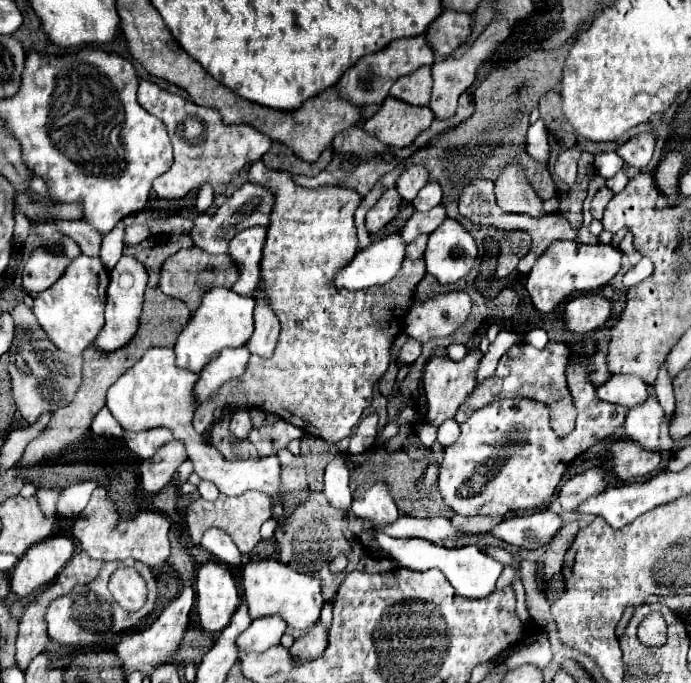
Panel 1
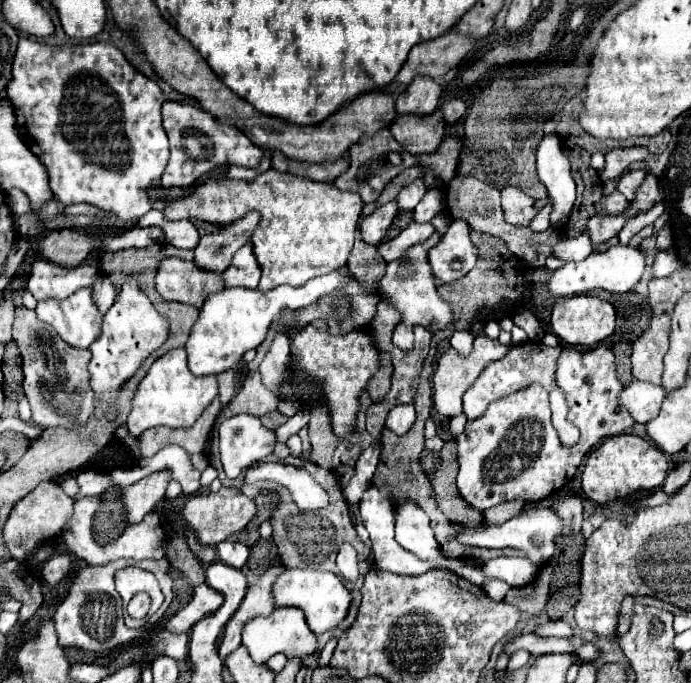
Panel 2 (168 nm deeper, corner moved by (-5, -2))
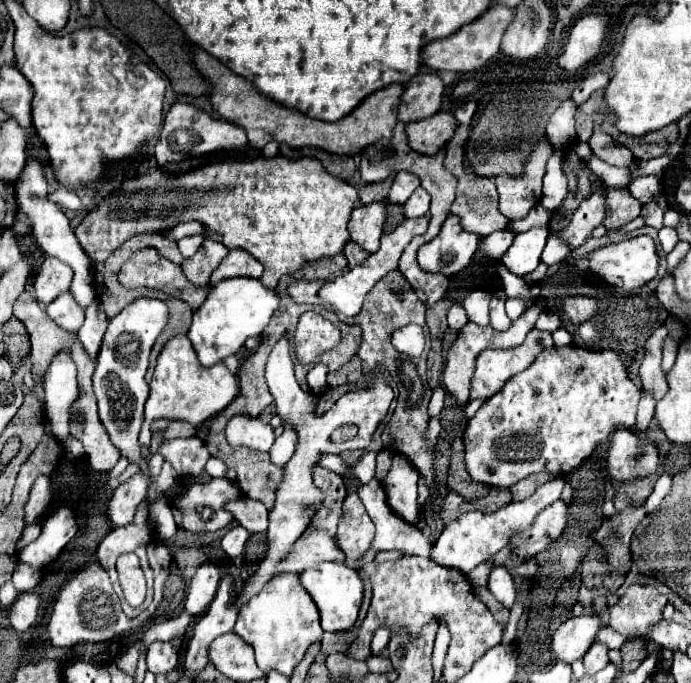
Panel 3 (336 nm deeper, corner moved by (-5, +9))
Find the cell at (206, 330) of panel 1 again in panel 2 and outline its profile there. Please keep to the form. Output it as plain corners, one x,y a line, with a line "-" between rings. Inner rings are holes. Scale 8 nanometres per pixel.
339,268
335,272
329,272
325,276
309,280
305,286
291,288
291,286
277,286
271,292
261,292
261,290
249,290
249,288
225,288
213,296
209,296
199,312
199,320
195,322
191,336
185,344
187,356
189,356
189,368
197,376
207,376
207,374
221,374
229,370
233,364
237,364
243,354
251,348
257,348
263,340
265,334
271,326
271,322
281,314
281,310
291,308
303,308
315,302
317,298
333,292
333,290
343,290
355,282
351,276
349,268

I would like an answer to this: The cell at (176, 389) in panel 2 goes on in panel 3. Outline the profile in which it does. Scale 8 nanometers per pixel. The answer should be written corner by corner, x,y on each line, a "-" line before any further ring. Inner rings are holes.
177,335
161,349
157,357
157,367
149,383
151,393
145,403
145,425
151,425
157,419
183,419
193,425
203,423
205,419
217,415
225,409
237,395
237,377
223,365
203,367
193,351
187,335

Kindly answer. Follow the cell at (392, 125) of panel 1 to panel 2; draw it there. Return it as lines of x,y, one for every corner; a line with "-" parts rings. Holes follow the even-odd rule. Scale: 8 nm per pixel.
441,110
431,116
399,116
389,130
395,140
411,154
429,154
435,152
445,138
445,120

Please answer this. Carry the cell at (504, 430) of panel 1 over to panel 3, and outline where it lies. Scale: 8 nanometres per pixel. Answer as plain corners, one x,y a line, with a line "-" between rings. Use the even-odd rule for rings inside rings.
565,345
565,347
551,347
551,349
545,349
543,353
537,355
537,359
533,361
533,365
529,369
525,369
523,373
511,377
503,389
499,393
495,393
493,397
489,397
481,407
479,411
475,413
475,417
471,417
467,421
467,427
465,427
465,435
463,435
463,441
465,441
465,463
467,463
467,473
471,475
473,481
477,483
483,483
483,485
491,485
491,487
501,487
501,489
507,489
511,487
513,483
517,483
519,479
523,479
523,475
531,475
531,473
549,473
553,477
559,477
559,475
567,475
569,471
573,471
575,467
579,467
585,459
589,459
589,455
593,453
595,445
603,443
609,439
609,433
613,429
619,429
619,427
627,427
627,429
633,429
635,427
635,413
637,413
637,403
639,403
639,397
641,397
641,389
627,377
627,371
619,359
619,355
611,349
583,349
583,347
575,347
575,345

